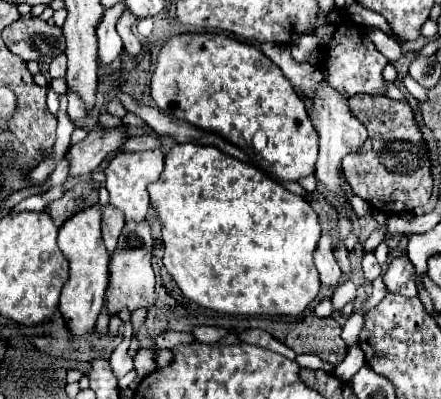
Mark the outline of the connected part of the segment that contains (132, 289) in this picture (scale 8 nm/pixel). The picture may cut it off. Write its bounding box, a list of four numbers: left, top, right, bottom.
[106,221,154,313]

